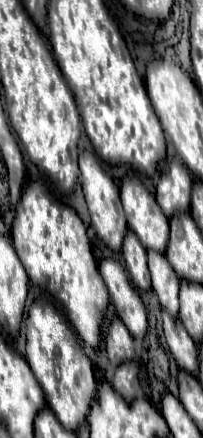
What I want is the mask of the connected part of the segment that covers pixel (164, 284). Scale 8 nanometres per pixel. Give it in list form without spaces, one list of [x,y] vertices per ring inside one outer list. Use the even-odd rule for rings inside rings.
[[[152,250],[148,252],[148,270],[152,276],[152,290],[158,296],[160,308],[166,310],[174,320],[178,318],[178,288],[180,280],[170,270],[170,264],[166,262],[164,254],[154,254]]]

